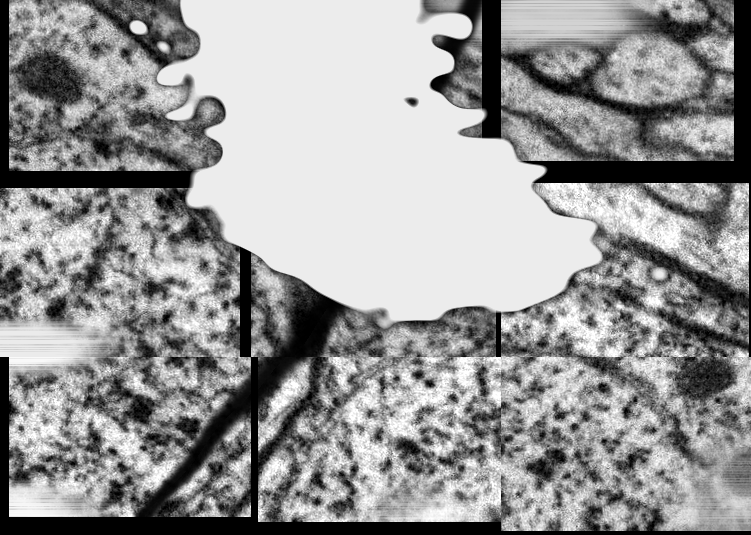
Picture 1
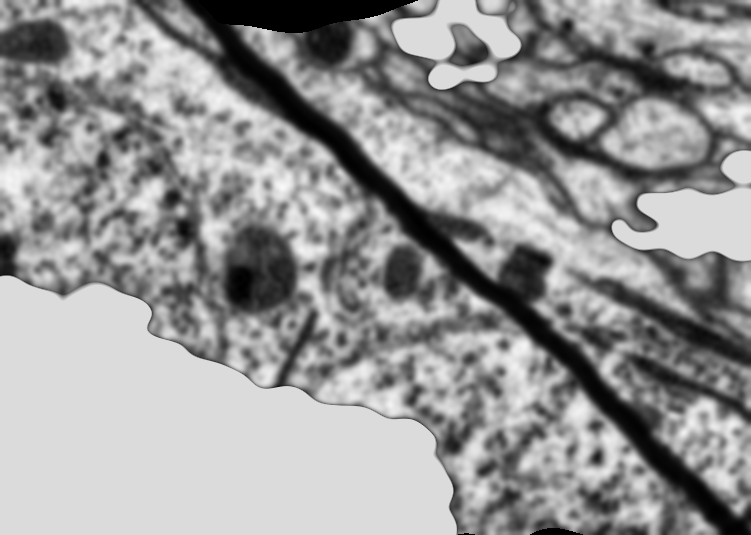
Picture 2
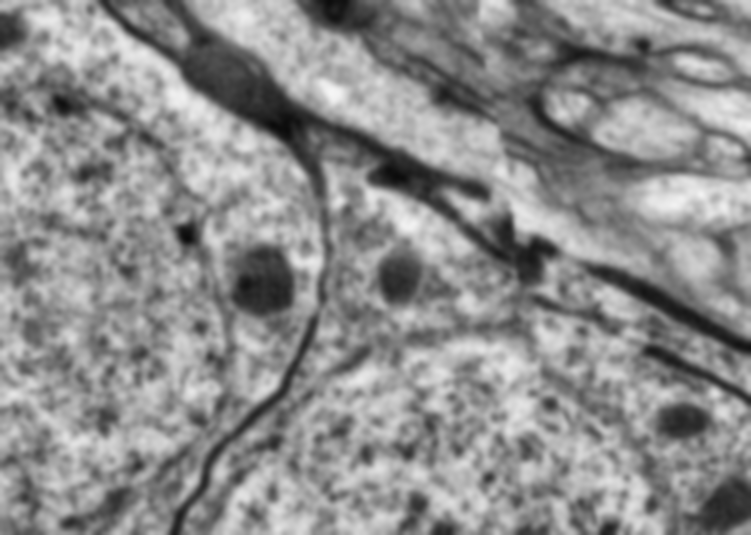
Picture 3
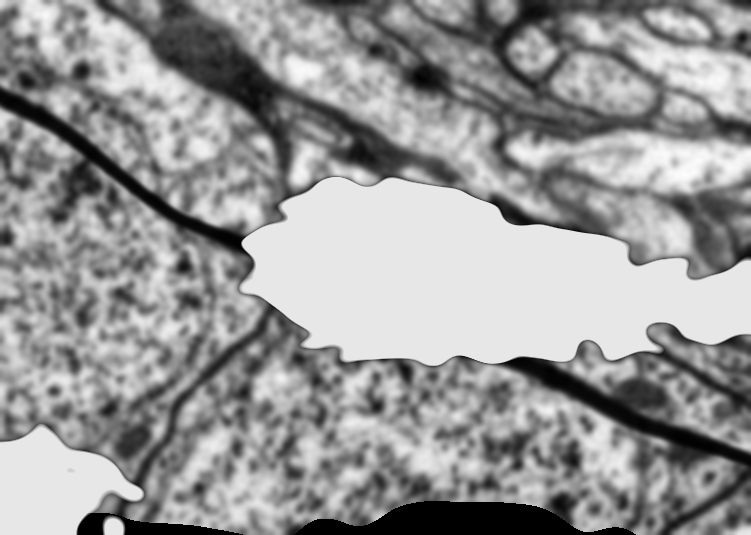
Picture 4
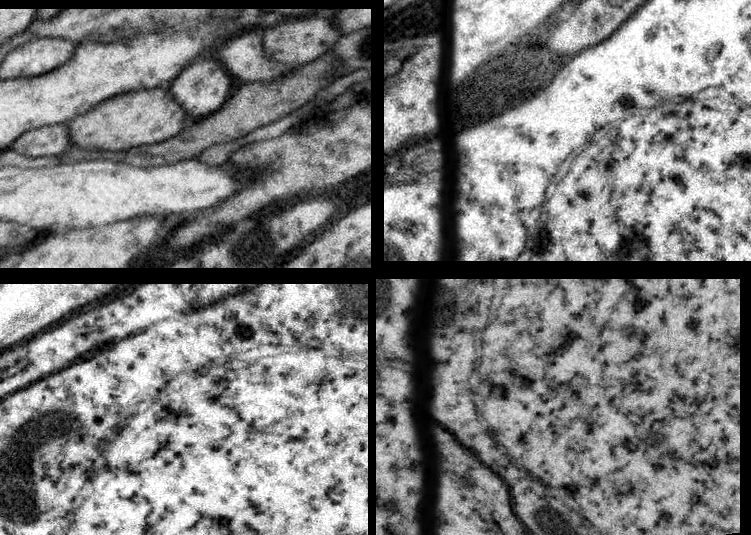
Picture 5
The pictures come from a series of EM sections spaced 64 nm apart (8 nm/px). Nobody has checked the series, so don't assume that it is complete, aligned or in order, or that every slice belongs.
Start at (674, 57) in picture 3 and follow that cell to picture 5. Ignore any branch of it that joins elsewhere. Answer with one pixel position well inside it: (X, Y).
(41, 56)

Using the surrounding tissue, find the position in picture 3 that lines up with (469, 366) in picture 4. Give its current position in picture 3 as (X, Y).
(494, 416)

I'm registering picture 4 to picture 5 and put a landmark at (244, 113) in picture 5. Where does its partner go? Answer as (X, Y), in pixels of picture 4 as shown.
(484, 70)

